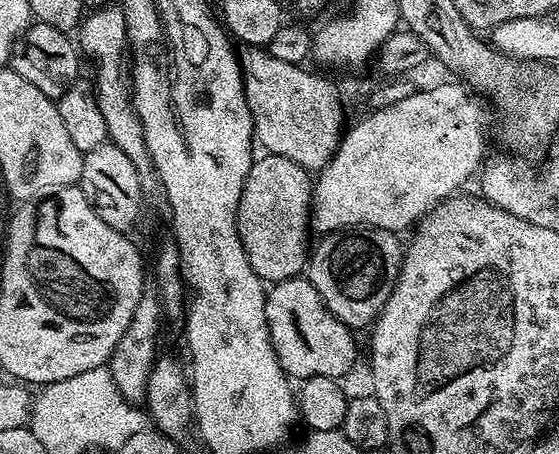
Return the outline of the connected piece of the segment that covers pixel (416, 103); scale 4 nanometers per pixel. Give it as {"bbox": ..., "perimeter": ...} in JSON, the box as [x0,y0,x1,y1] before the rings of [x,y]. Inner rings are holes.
{"bbox":[311,81,489,234],"perimeter":[[[453,81],[421,89],[418,93],[411,91],[407,99],[374,108],[374,113],[354,125],[352,122],[344,130],[341,146],[312,182],[311,225],[316,232],[318,229],[318,234],[354,227],[386,229],[396,234],[400,234],[401,229],[412,230],[426,213],[446,197],[454,196],[460,190],[457,188],[482,168],[486,160],[485,140],[489,137],[489,113],[480,96]]]}

